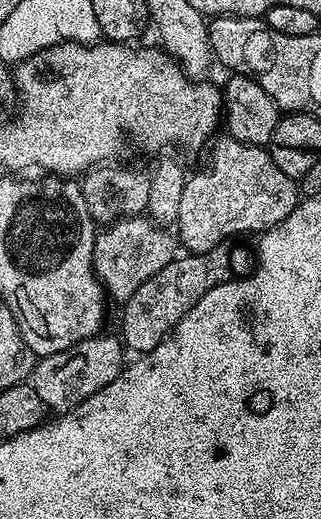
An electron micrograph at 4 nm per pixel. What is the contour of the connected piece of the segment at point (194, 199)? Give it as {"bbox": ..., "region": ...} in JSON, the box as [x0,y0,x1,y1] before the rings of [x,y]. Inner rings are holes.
{"bbox":[174,135,298,253],"region":[[[227,135],[221,137],[220,142],[217,140],[211,146],[212,162],[209,163],[208,169],[194,174],[193,177],[191,174],[182,191],[182,201],[179,204],[174,229],[178,234],[179,244],[183,248],[185,245],[188,253],[205,253],[215,245],[225,244],[229,240],[227,237],[236,237],[239,233],[262,235],[267,229],[273,229],[275,225],[282,223],[282,219],[286,219],[286,215],[294,211],[298,200],[297,182],[278,171],[267,148],[250,143],[238,143],[238,139]]]}

